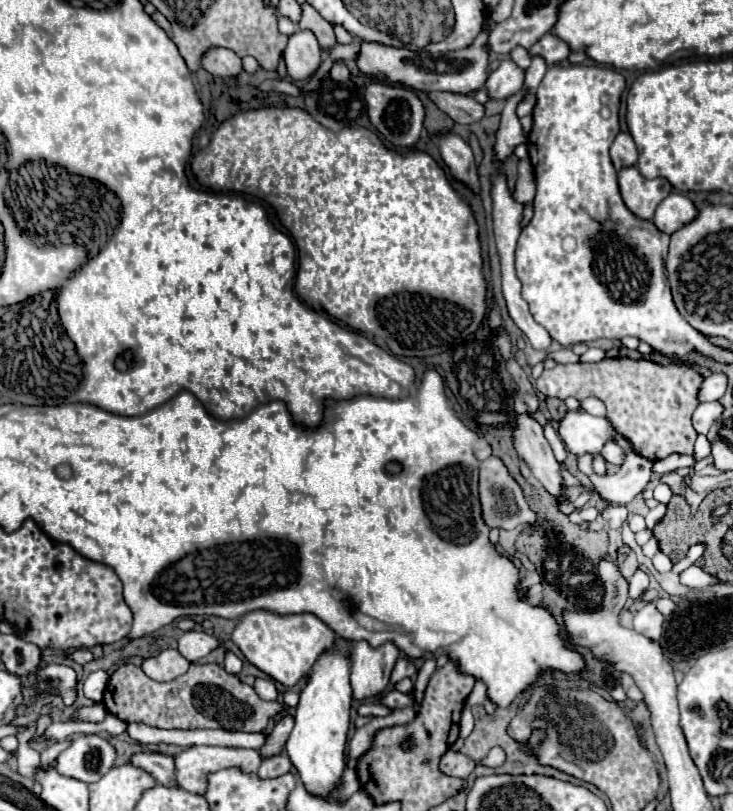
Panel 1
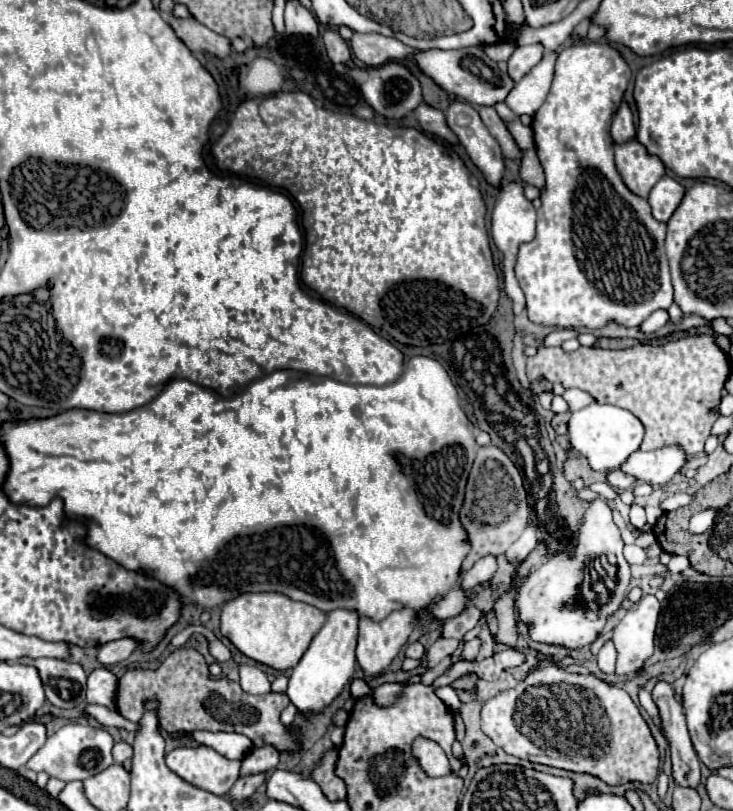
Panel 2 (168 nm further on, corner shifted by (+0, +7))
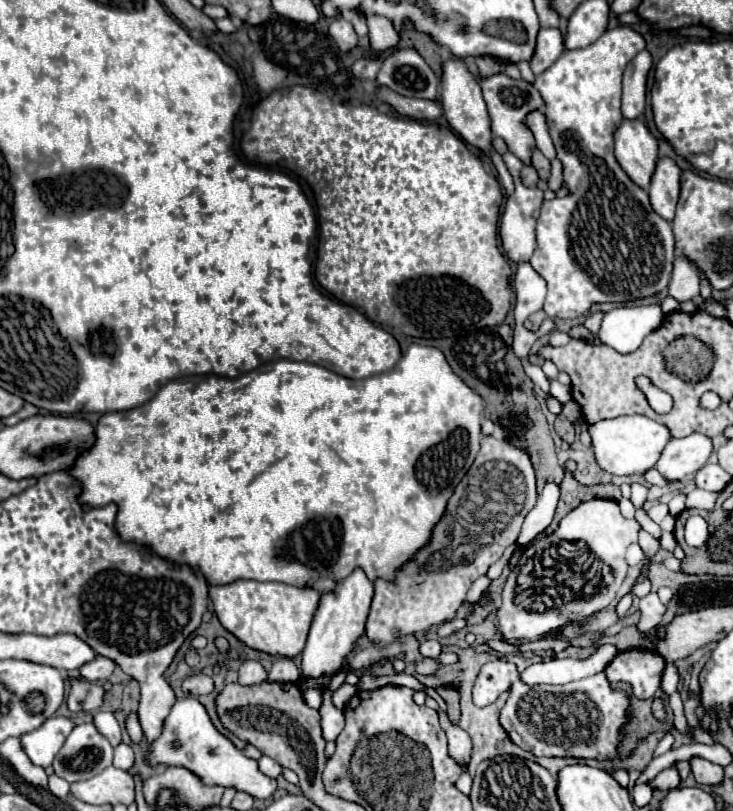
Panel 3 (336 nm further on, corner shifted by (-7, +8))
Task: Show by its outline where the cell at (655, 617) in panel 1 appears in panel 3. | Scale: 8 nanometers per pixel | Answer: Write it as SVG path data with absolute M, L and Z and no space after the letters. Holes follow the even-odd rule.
M650 592L648 596L640 598L640 620L636 624L638 632L642 636L652 636L660 628L662 616L666 612L666 606L658 600L656 592Z

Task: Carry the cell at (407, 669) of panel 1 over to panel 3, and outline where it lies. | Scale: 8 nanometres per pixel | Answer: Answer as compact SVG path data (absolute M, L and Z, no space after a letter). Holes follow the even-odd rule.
M428 638L428 640L424 640L424 642L420 644L420 654L422 654L424 658L436 658L440 652L442 652L442 646L440 646L440 642L434 640L434 638Z

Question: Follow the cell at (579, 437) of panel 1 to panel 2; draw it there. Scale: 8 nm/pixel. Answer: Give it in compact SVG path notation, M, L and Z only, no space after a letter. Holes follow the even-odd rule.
M591 403L591 405L571 413L567 435L569 435L571 447L587 459L587 463L593 471L607 473L607 471L619 469L627 461L627 457L641 447L645 427L633 413L629 413L621 407Z

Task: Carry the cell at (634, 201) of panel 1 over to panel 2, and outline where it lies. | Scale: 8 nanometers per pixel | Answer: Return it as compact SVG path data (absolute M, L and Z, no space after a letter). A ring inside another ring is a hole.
M635 137L615 145L615 165L625 185L643 199L647 199L649 189L665 175L661 159L651 155Z

